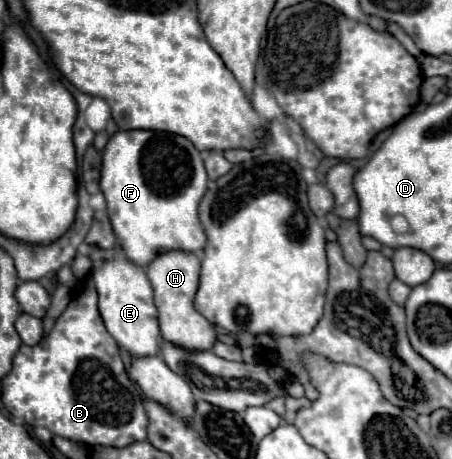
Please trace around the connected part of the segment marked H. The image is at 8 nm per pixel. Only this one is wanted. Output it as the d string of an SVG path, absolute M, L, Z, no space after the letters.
M187 250L159 252L155 260L147 266L147 276L155 292L155 306L159 310L161 336L163 340L173 342L177 346L185 346L189 350L209 350L217 340L213 324L193 308L193 296L199 286L199 268L199 256Z

